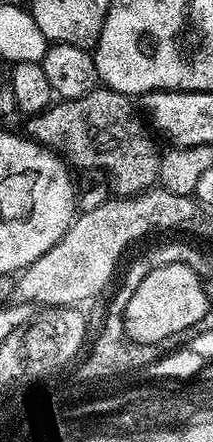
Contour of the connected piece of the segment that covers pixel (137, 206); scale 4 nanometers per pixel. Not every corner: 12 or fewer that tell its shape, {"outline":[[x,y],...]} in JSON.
{"outline":[[154,186],[79,213],[17,279],[23,303],[72,308],[111,280],[130,242],[192,221]]}

